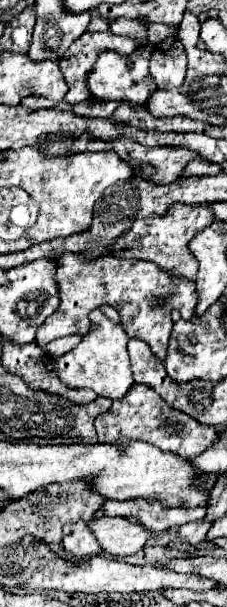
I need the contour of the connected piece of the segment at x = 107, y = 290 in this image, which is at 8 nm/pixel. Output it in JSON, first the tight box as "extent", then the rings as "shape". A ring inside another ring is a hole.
{"extent":[35,252,197,360],"shape":[[[61,252],[53,260],[57,264],[55,280],[57,280],[61,304],[53,312],[53,316],[49,316],[39,326],[37,340],[35,340],[39,346],[45,346],[45,344],[49,344],[49,342],[53,342],[53,340],[57,340],[61,336],[69,336],[69,334],[87,334],[87,330],[89,330],[87,314],[93,308],[99,308],[101,304],[111,304],[113,308],[117,308],[117,312],[121,316],[121,324],[123,324],[127,336],[145,340],[149,344],[149,348],[153,350],[153,354],[163,360],[165,358],[165,350],[167,350],[167,340],[169,340],[169,334],[171,334],[171,328],[173,328],[171,310],[177,310],[184,320],[190,320],[195,314],[195,306],[197,304],[195,282],[191,282],[191,280],[175,280],[175,278],[171,278],[167,272],[159,270],[159,266],[155,266],[151,262],[145,262],[145,260],[123,260],[123,258],[117,258],[117,256],[111,256],[111,254],[87,260],[85,256],[75,254],[75,252]],[[157,300],[167,300],[167,310],[161,308],[161,306],[157,308]]]}

